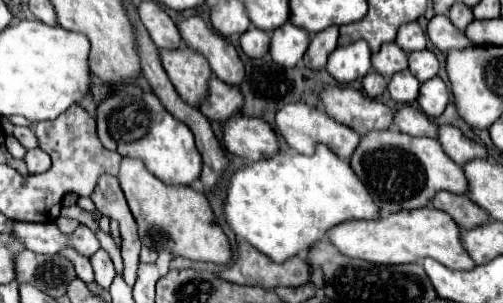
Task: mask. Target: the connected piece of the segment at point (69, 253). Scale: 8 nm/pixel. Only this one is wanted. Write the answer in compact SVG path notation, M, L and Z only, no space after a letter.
M63 248L59 254L61 254L61 256L65 256L65 258L69 258L69 260L73 262L77 276L79 276L85 284L93 284L93 282L95 282L93 268L91 268L91 262L89 262L89 258L87 258L87 256L81 256L81 254L79 254L77 250L73 250L73 248L71 248L71 250Z

